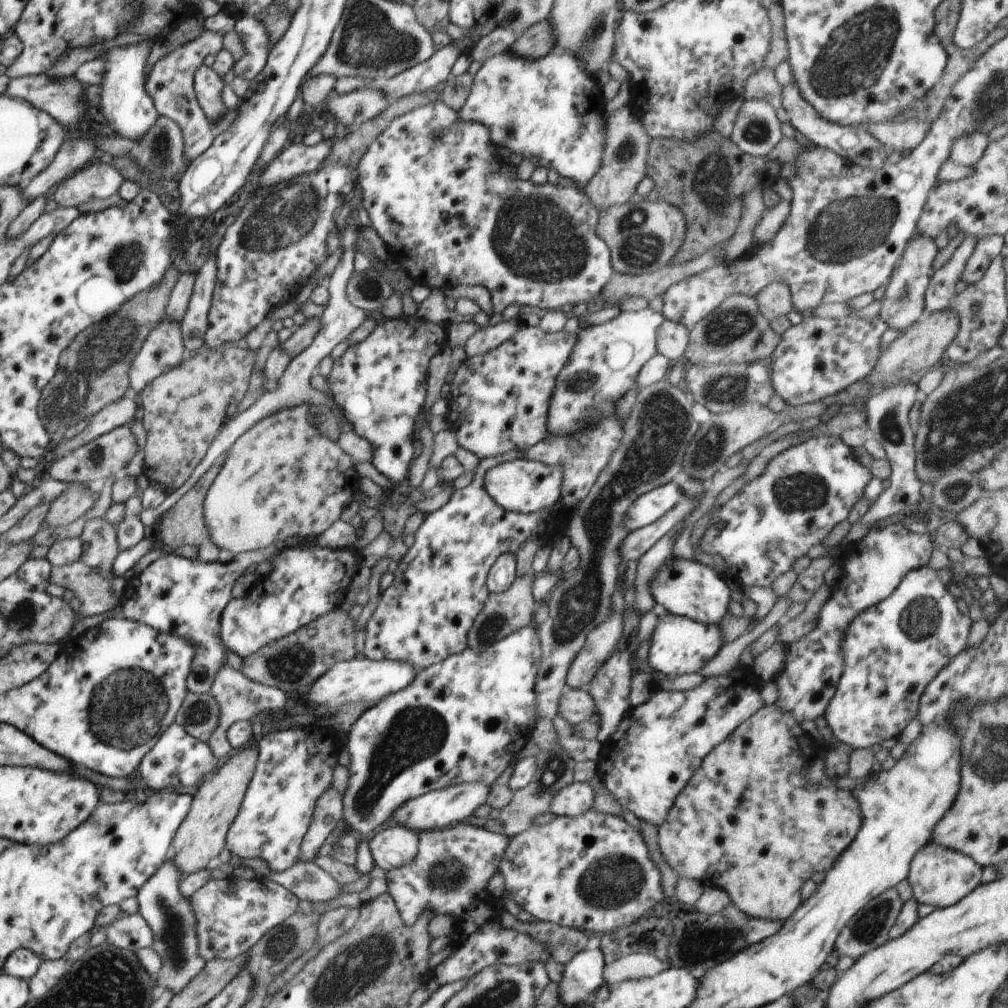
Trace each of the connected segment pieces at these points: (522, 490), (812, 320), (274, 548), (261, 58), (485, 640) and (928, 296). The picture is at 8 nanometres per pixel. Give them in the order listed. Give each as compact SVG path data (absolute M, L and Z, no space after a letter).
M510 457L509 462L498 464L488 470L484 478L487 494L506 511L532 513L550 510L561 498L562 468L547 466L534 460L517 460Z
M858 314L849 315L843 318L820 318L811 316L804 318L800 324L790 326L782 340L778 342L772 352L772 363L770 369L770 384L774 386L774 392L780 396L788 405L799 406L817 401L824 401L828 396L848 389L858 381L866 379L872 372L876 360L881 354L880 342L882 334L888 330L886 322L882 318L860 318Z
M274 542L266 549L256 550L234 555L232 562L200 562L188 560L182 556L165 555L156 562L152 562L141 574L127 580L121 598L120 615L127 620L140 622L158 630L169 633L178 638L186 638L196 646L196 656L192 662L192 670L188 674L186 686L188 691L206 693L211 691L218 670L227 661L225 645L221 640L222 612L231 600L231 591L238 576L252 564L259 565L265 559L276 556L288 544Z
M253 15L237 19L234 31L244 44L244 54L242 54L242 58L238 58L234 62L232 68L234 76L252 82L266 66L268 56L273 49L270 46L268 32L266 32L264 24Z
M528 572L524 576L517 576L510 590L502 594L490 593L486 606L482 608L482 612L478 614L474 625L470 628L468 645L471 650L474 652L488 650L492 644L496 644L522 628L529 627L534 622L533 616L535 616L539 603L533 598L532 582L534 582L534 572Z
M966 236L964 241L950 258L950 261L940 270L931 275L929 285L925 291L925 308L930 313L946 310L951 299L955 296L956 284L962 278L964 266L972 256L978 239Z

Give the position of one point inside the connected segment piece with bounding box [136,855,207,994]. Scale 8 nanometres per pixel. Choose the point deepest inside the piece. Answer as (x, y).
(168, 913)

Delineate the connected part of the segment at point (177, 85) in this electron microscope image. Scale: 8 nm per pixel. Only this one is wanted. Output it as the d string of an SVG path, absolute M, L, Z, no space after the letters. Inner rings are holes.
M204 27L200 36L180 45L158 60L148 75L146 92L154 98L154 108L158 110L160 116L170 118L180 126L186 166L190 166L193 160L204 154L212 146L217 135L198 103L194 89L194 74L198 68L204 65L204 59L208 55L216 55L222 49L223 37L218 32L212 32Z

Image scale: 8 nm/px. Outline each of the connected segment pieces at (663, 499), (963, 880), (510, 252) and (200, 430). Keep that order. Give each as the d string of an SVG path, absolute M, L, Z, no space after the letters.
M668 482L643 496L636 498L626 510L624 526L636 531L659 520L664 514L678 507L678 502L684 497L682 488L674 482Z
M930 842L913 857L907 880L917 903L934 906L936 909L953 906L971 894L982 883L982 874L983 868L970 856Z
M441 101L430 102L422 108L416 108L408 114L394 118L390 126L370 144L364 156L360 158L360 164L355 172L356 182L362 188L363 196L360 199L362 208L368 213L372 227L384 242L381 253L383 255L400 254L400 258L395 260L402 266L408 277L416 284L427 285L431 290L460 285L479 285L490 290L494 313L503 312L510 304L531 306L532 310L543 312L559 310L562 305L568 304L586 303L590 311L601 308L601 303L597 299L614 271L610 248L596 234L599 210L592 206L590 198L584 194L582 187L578 189L576 186L560 186L554 178L540 185L534 184L532 180L518 179L516 167L507 167L507 162L501 161L496 151L497 148L490 142L490 132L486 126L462 120L458 116L458 111L452 110Z
M241 343L219 349L208 349L204 345L199 351L186 355L176 368L154 378L154 381L137 395L139 403L144 407L142 424L146 430L147 441L144 448L143 473L148 475L149 482L160 484L168 494L184 485L200 461L206 457L222 423L228 420L227 406L232 403L239 405L243 401L256 359L257 352Z

